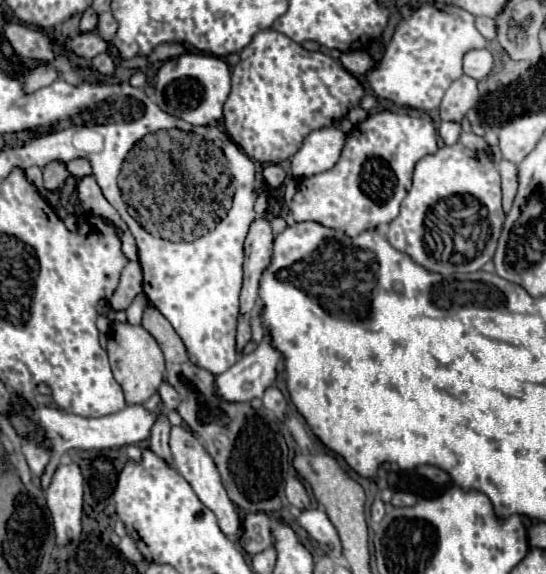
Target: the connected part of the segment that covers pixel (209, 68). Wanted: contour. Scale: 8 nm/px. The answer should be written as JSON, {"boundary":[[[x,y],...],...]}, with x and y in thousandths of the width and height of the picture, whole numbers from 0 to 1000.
{"boundary":[[[335,94],[306,105],[284,139],[280,178],[313,202],[324,202],[353,220],[386,216],[405,206],[408,181],[423,157],[423,125],[408,101],[386,94]]]}

